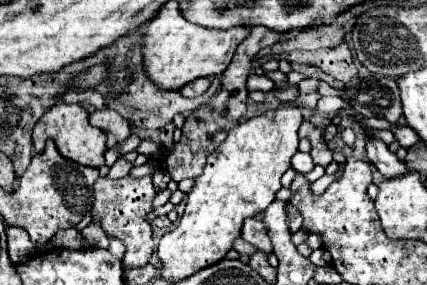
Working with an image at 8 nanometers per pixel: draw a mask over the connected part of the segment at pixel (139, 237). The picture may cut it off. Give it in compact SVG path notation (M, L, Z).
M151 176L145 178L99 178L95 182L95 202L91 208L91 218L93 222L99 222L99 226L105 230L105 234L121 240L125 244L125 266L145 266L153 254L153 240L151 240L151 224L145 220L149 212L153 212L153 198L157 190L153 188Z

